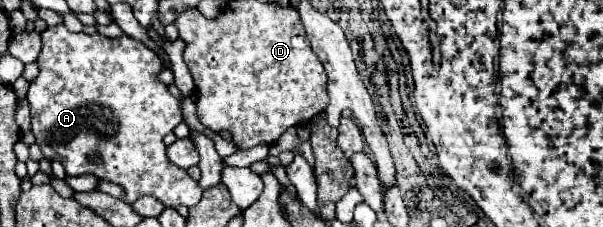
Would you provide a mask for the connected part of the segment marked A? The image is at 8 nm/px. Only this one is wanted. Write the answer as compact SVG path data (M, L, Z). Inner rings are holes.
M63 24L49 26L41 32L41 42L43 48L35 60L39 76L31 82L27 100L31 106L31 132L39 142L43 156L47 160L61 162L67 176L95 174L101 180L125 186L129 204L141 196L153 196L163 206L171 208L195 206L203 196L199 182L195 182L187 170L175 166L165 154L167 146L163 144L163 136L173 132L173 128L181 122L181 110L179 100L173 98L167 92L167 86L157 78L163 68L159 56L129 36L111 40L101 34L75 34ZM87 124L109 124L109 136L89 128ZM141 172L147 172L147 182L141 180Z

